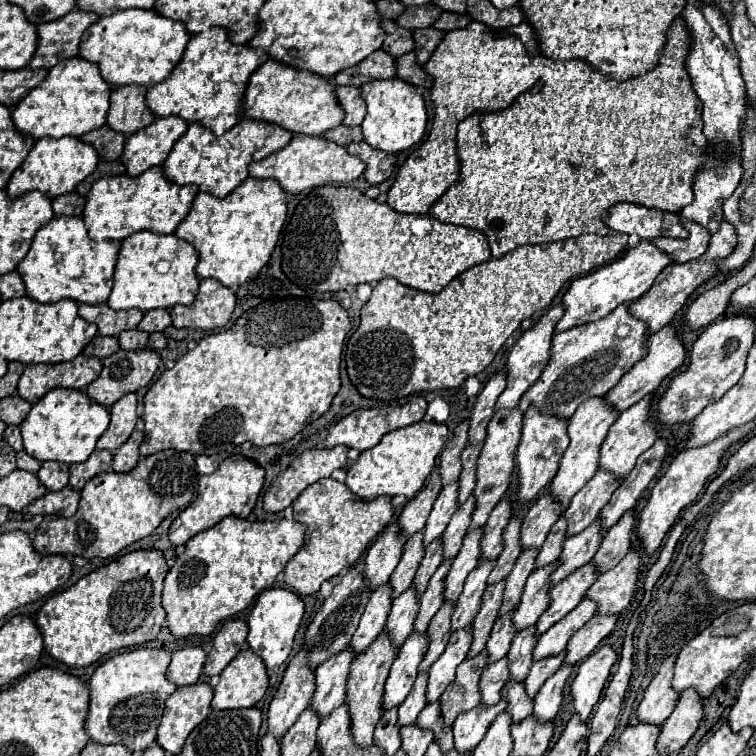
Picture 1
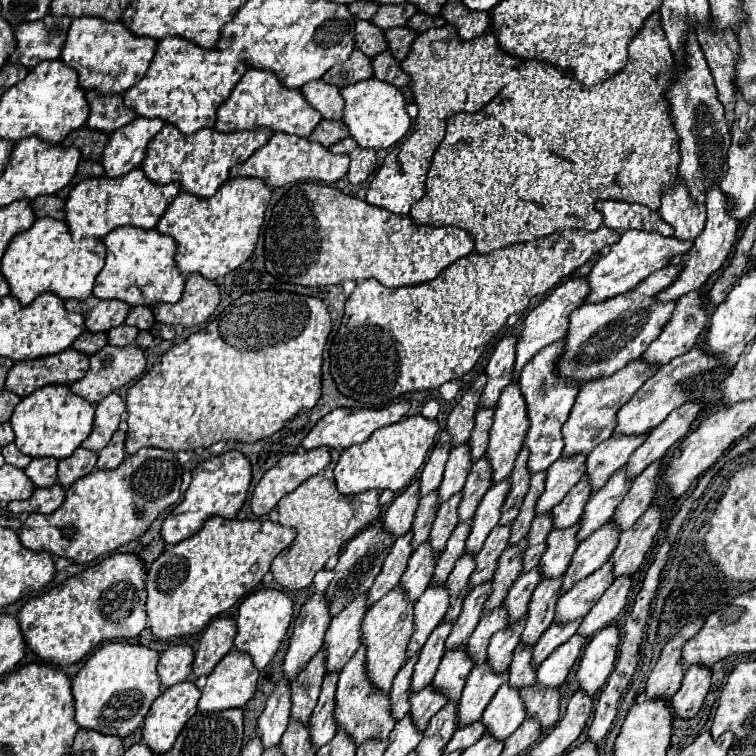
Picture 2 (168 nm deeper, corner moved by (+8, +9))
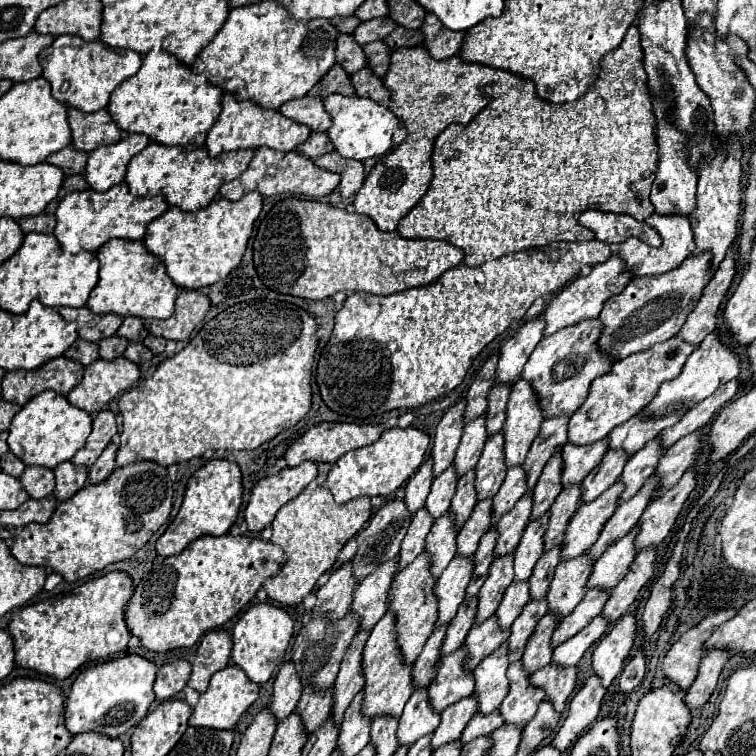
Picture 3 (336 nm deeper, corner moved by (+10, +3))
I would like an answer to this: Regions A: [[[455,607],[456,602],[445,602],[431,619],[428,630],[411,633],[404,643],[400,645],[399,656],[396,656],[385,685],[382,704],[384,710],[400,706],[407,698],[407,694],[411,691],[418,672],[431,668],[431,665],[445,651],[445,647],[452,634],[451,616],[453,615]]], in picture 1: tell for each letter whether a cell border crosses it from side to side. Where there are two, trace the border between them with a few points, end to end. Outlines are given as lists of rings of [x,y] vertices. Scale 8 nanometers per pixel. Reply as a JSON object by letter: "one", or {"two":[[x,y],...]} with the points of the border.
{"A":{"two":[[426,631],[426,638],[429,641],[426,652],[418,665],[419,670]]}}

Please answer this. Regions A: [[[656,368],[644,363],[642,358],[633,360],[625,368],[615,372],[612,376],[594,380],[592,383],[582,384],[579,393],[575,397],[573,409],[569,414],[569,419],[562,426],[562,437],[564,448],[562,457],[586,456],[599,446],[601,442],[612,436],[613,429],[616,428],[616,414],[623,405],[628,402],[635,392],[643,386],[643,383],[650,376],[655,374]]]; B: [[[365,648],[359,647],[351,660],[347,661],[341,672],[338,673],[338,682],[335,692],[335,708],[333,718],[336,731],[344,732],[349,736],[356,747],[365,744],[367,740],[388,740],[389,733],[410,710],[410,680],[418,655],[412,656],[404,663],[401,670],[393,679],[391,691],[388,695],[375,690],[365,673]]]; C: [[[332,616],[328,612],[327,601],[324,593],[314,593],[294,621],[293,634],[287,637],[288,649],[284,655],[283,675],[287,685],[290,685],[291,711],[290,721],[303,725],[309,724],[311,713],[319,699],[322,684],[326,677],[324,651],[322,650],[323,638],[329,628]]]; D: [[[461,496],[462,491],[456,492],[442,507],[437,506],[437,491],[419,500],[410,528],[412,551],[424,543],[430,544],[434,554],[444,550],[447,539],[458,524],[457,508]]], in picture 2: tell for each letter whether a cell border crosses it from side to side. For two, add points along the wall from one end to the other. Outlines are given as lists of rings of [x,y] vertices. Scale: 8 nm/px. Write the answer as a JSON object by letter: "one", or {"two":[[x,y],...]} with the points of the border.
{"A":"one","B":{"two":[[388,695],[389,712],[396,722]]},"C":{"two":[[321,648],[290,682],[290,685]]},"D":{"two":[[438,507],[430,525],[426,542]]}}

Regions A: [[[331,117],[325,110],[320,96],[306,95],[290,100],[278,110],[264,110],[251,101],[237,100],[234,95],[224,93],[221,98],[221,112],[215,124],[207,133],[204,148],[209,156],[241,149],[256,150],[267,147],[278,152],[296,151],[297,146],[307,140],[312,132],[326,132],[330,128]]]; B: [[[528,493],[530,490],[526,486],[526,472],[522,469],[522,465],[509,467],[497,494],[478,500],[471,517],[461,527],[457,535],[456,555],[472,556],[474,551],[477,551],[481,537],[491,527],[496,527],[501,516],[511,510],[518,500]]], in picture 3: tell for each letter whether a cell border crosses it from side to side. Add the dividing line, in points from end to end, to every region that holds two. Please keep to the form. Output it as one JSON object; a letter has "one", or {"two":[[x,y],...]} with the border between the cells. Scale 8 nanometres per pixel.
{"A":{"two":[[277,111],[293,121],[306,125],[312,130]]},"B":{"two":[[492,497],[491,512],[491,526]]}}

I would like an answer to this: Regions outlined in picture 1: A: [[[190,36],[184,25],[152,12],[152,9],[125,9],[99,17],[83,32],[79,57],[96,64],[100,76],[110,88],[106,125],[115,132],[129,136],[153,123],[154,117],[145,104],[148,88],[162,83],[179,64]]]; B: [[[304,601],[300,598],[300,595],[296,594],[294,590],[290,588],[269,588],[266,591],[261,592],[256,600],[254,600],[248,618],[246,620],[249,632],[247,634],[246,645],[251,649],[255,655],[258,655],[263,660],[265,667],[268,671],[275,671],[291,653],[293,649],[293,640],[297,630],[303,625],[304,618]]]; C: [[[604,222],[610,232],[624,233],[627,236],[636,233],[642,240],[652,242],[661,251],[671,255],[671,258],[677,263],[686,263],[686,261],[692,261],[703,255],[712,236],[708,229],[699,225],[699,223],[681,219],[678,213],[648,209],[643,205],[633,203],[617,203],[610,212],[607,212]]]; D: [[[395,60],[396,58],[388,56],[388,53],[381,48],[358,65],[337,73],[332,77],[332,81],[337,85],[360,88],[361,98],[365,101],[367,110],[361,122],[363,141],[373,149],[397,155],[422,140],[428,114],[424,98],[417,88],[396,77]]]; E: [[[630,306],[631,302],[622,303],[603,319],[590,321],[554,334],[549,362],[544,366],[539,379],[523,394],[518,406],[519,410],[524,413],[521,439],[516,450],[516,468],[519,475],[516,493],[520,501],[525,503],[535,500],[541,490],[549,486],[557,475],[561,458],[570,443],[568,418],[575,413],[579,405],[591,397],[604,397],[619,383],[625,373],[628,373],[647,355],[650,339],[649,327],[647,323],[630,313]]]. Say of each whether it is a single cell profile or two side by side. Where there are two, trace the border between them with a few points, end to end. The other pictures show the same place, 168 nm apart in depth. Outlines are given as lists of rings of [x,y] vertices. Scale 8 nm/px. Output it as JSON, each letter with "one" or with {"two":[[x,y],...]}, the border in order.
{"A":{"two":[[112,88],[121,87],[126,84],[140,84],[147,88]]},"B":"one","C":{"two":[[681,219],[680,223],[687,231],[685,237],[661,236],[651,241]]},"D":{"two":[[395,77],[375,79],[364,84],[361,88]]},"E":{"two":[[524,414],[533,405],[541,412],[567,418]]}}

